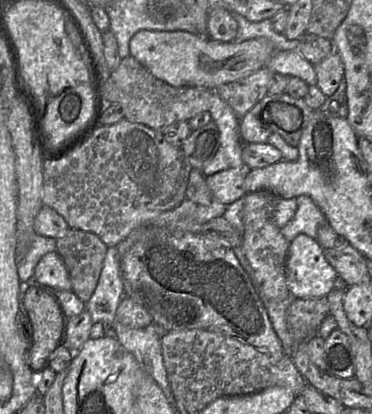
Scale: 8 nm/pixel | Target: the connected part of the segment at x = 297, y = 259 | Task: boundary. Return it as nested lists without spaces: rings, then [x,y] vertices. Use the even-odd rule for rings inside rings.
[[[304,233],[297,235],[290,242],[286,260],[286,282],[288,290],[296,298],[321,298],[335,288],[338,275],[324,255],[324,248],[319,242]]]

